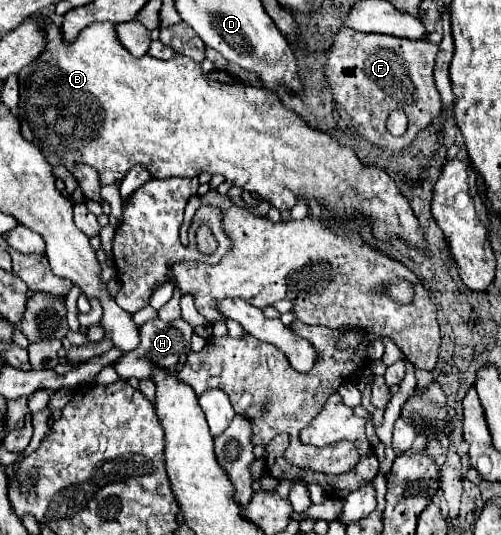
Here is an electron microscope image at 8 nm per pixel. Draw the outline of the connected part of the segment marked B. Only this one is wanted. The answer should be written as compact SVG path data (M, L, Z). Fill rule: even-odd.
M43 18L41 20L41 30L45 34L45 40L47 40L47 46L45 50L27 66L23 68L23 72L19 72L19 110L17 110L17 118L21 122L21 134L25 140L29 140L31 144L39 146L41 152L45 152L49 164L61 164L65 168L69 168L75 160L77 162L85 162L89 166L93 166L97 172L99 172L99 178L101 178L101 186L107 186L107 184L115 184L119 180L123 180L123 176L129 172L129 168L133 168L135 164L143 164L145 168L149 168L151 176L153 178L171 178L171 176L197 176L201 172L207 172L207 174L223 174L231 184L235 186L241 186L243 190L247 192L257 192L261 200L269 200L275 208L279 210L285 210L285 208L293 208L293 204L297 202L299 196L303 196L307 202L311 198L317 198L319 202L327 202L331 206L331 210L335 212L337 218L343 218L343 216L351 216L355 212L361 212L365 214L371 222L373 222L373 234L377 240L389 240L391 236L399 236L403 240L407 240L409 244L417 246L417 248L425 248L425 242L423 242L423 232L419 230L419 224L411 212L411 206L407 204L405 196L401 196L399 188L395 186L395 182L379 168L369 168L369 166L363 166L355 152L345 148L345 146L339 146L335 140L331 140L327 134L323 132L317 132L313 128L307 126L307 122L297 116L295 112L287 110L277 96L273 96L271 90L267 88L253 88L245 82L241 82L239 78L235 78L233 74L225 72L225 70L217 70L217 76L213 74L203 74L201 66L195 64L193 60L187 60L187 56L179 56L175 54L171 60L157 60L149 54L145 54L143 58L135 58L131 56L131 52L127 52L127 48L119 42L117 38L117 32L115 32L115 24L111 22L101 22L101 24L91 24L87 26L75 42L65 42L63 40L63 32L61 32L61 26L57 26L51 18Z

